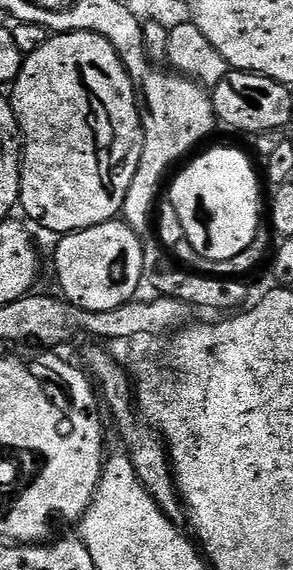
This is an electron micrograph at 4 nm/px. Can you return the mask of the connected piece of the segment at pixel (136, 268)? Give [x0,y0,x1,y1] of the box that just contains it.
[56,219,145,312]

